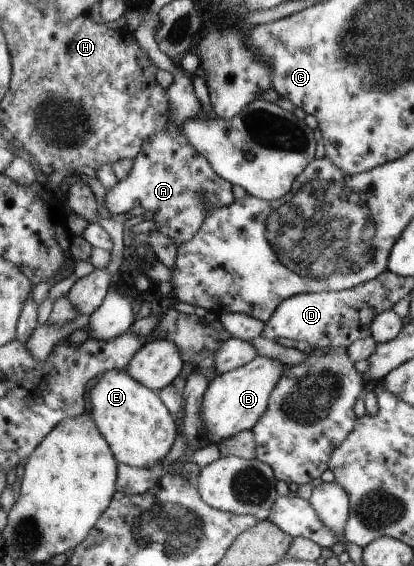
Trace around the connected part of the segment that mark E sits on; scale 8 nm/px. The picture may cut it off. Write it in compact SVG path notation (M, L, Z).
M128 367L125 369L108 369L97 378L98 382L87 394L90 395L88 405L92 408L91 414L94 422L100 427L101 433L106 437L106 442L112 447L114 457L118 459L119 464L152 469L158 461L165 459L177 437L175 416L172 411L165 405L159 391L149 389L144 383L134 378Z

